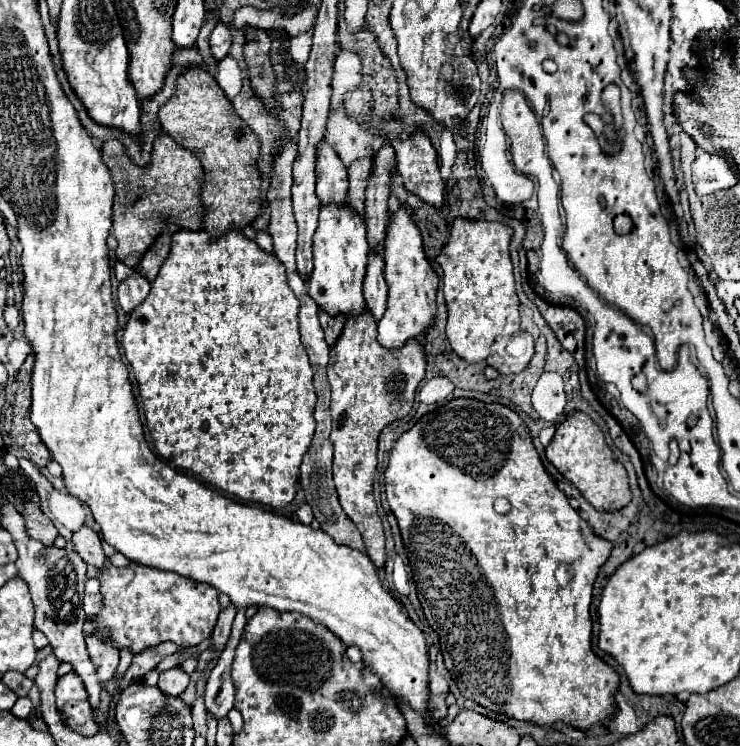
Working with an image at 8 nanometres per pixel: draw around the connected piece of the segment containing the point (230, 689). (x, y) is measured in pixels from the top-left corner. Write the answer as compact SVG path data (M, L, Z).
M240 608L236 618L234 618L232 636L230 636L230 640L228 640L216 668L212 670L210 680L208 680L206 710L216 720L224 718L234 706L234 684L232 684L232 678L230 678L230 666L232 666L234 650L240 642L240 634L244 630L244 624L246 624L246 608Z

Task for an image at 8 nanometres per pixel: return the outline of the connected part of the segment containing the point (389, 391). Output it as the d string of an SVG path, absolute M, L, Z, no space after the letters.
M368 310L356 318L346 318L346 326L330 350L328 382L332 388L332 434L334 444L334 482L340 504L360 530L366 554L376 570L384 568L384 530L372 494L380 432L404 418L414 406L414 394L424 378L426 360L418 340L410 340L402 350L384 350L376 340L376 322Z

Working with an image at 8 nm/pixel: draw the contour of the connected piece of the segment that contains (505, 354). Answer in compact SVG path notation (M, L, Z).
M520 330L512 336L498 336L486 364L496 368L500 374L522 372L534 354L534 340L528 332Z

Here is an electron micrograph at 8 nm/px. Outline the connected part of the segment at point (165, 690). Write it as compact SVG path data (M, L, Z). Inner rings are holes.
M178 666L170 668L168 672L162 672L160 674L160 680L158 680L158 690L164 694L164 696L170 696L170 698L178 698L186 686L190 682L190 676L184 674Z

